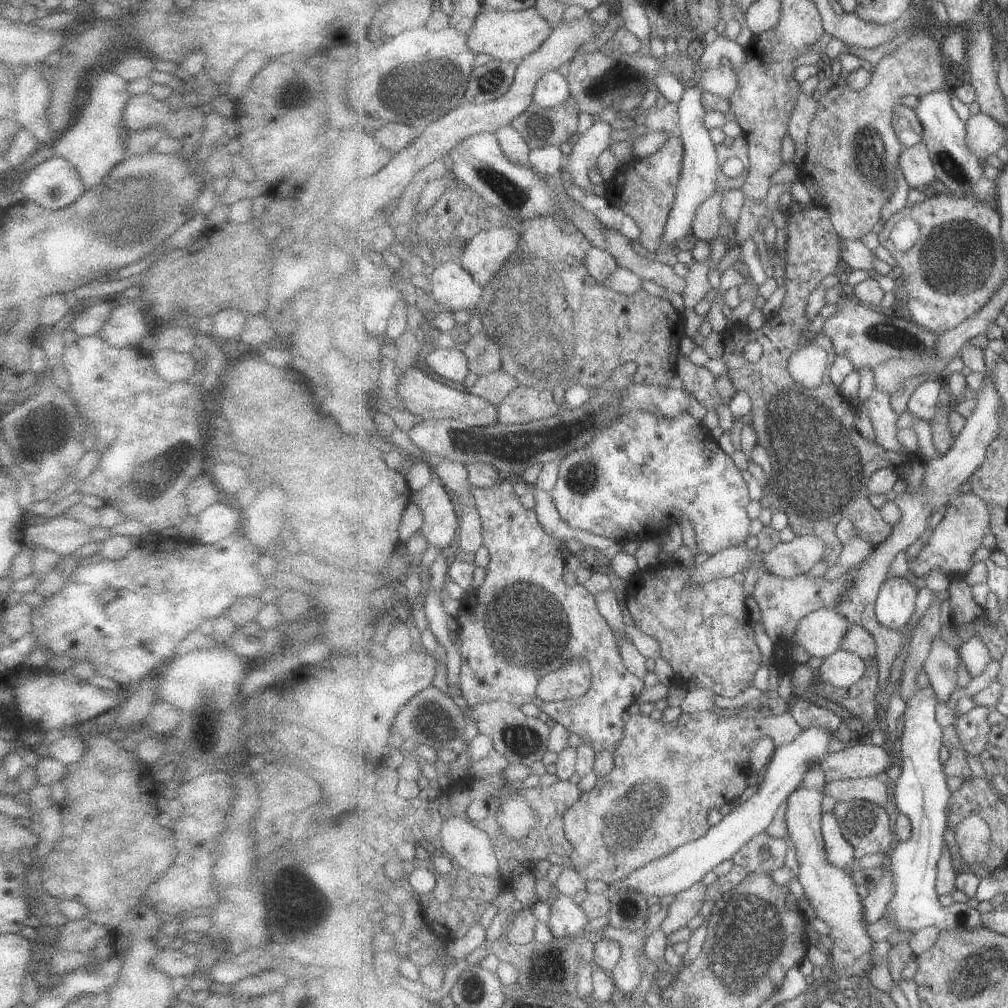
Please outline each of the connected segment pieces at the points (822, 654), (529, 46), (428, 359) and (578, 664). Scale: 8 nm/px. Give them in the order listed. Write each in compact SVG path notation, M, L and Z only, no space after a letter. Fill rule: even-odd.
M835 606L825 607L812 612L811 615L807 615L802 619L794 632L793 644L796 643L798 646L802 646L809 656L827 659L828 656L841 649L841 641L847 635L848 628L851 626L850 620L847 620L840 612L837 612Z
M536 7L518 11L500 11L485 8L476 18L469 32L468 47L477 54L489 54L492 59L506 63L527 58L535 52L553 32L552 25Z
M434 349L434 351L428 352L427 354L422 356L426 365L435 372L435 374L439 374L441 378L445 378L445 380L452 380L453 382L458 382L459 384L463 384L465 382L465 378L469 376L470 366L467 355L464 351L454 349Z
M571 659L559 671L544 676L536 693L544 701L564 701L585 694L592 685L592 666L587 659Z

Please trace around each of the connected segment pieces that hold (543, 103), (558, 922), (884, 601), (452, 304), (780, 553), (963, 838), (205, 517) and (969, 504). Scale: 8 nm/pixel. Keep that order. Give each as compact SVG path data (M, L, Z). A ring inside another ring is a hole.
M557 70L548 72L539 80L535 89L534 102L544 109L564 106L571 98L568 78Z
M561 894L552 902L548 916L547 926L552 936L557 939L581 934L589 921L582 905L577 905L573 897Z
M905 577L888 578L876 600L879 622L890 629L901 630L916 612L919 590Z
M455 260L441 263L433 269L428 280L429 296L451 313L461 309L473 310L484 293L484 286Z
M795 536L789 542L779 543L764 553L764 570L780 577L792 579L809 572L825 554L820 537Z
M979 815L962 820L955 829L960 857L970 865L987 860L992 849L992 828Z
M215 502L198 514L192 538L199 543L211 544L233 534L237 526L239 526L239 514L231 510L227 504Z
M973 491L955 496L948 504L944 517L934 528L927 543L919 550L918 556L909 559L907 566L915 577L921 577L931 570L945 573L948 578L963 578L973 562L973 554L983 544L985 536L991 532L992 516L988 504Z

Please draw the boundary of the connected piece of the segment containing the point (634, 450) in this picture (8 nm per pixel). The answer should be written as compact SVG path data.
M624 411L616 422L609 423L591 443L586 444L582 449L574 450L571 454L559 460L560 477L555 485L555 488L550 492L556 507L559 509L563 520L572 526L574 529L587 531L620 543L629 541L657 540L662 530L667 531L671 524L677 523L679 518L684 518L692 523L695 528L695 539L697 540L697 548L700 552L705 552L709 556L724 551L729 547L745 545L745 540L749 535L749 514L747 514L747 504L751 502L749 487L744 479L742 470L733 462L733 458L728 456L719 448L717 440L713 438L709 429L703 426L700 420L697 420L689 414L688 411L682 412L678 417L669 418L657 416L645 411Z

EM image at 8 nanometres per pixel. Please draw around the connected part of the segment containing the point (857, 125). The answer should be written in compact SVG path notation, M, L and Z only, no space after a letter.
M917 29L908 34L908 41L901 45L894 52L888 52L886 50L886 55L874 66L874 73L872 74L871 82L861 90L852 89L848 84L842 86L835 86L834 84L828 87L824 94L818 97L816 101L816 112L813 120L809 124L809 130L806 137L806 154L804 157L804 166L801 168L801 175L799 180L806 187L806 190L811 196L811 202L819 207L827 209L829 216L831 217L833 226L837 231L837 234L841 239L851 239L852 241L860 241L865 234L869 234L871 231L878 230L881 223L881 210L883 206L887 204L889 198L895 194L897 190L897 178L895 178L895 172L897 168L899 169L900 156L904 150L904 145L899 140L896 130L892 125L892 114L895 108L899 106L900 99L903 96L909 96L909 94L914 95L918 99L928 95L930 92L940 91L941 89L947 89L945 84L947 84L947 78L945 78L945 70L943 70L943 62L945 57L941 52L941 39L934 33L927 32L926 30Z

